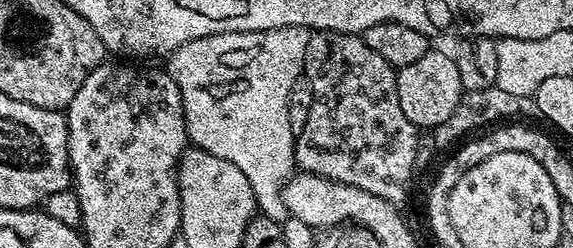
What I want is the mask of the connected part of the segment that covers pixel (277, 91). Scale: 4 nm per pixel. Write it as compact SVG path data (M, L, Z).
M282 26L261 32L223 32L186 42L166 60L166 70L182 94L189 141L202 151L214 154L214 158L226 158L226 162L238 166L246 174L250 190L254 190L259 215L281 222L289 217L282 195L284 182L296 168L296 136L290 130L286 106L294 82L301 79L306 42L311 37L312 32L302 26Z

